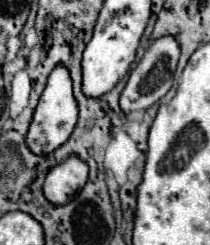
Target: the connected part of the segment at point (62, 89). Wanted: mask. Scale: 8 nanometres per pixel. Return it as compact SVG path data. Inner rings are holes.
M57 65L51 75L49 75L49 81L45 85L45 91L35 107L35 113L33 113L33 121L29 125L29 131L27 131L27 137L25 137L25 143L27 147L35 153L35 155L49 155L53 153L55 149L59 149L69 137L71 137L71 131L77 123L77 101L73 97L73 87L71 87L71 77L67 73L67 69L63 69L63 65Z

